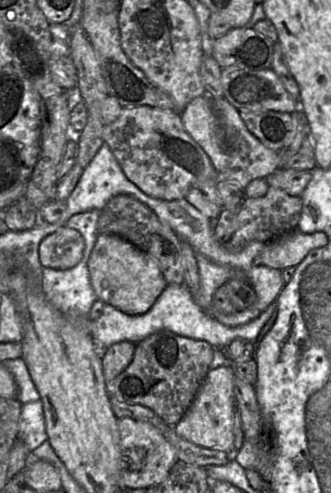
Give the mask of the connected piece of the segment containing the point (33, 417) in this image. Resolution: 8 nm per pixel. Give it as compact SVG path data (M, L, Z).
M41 400L22 405L18 439L32 452L48 441Z

